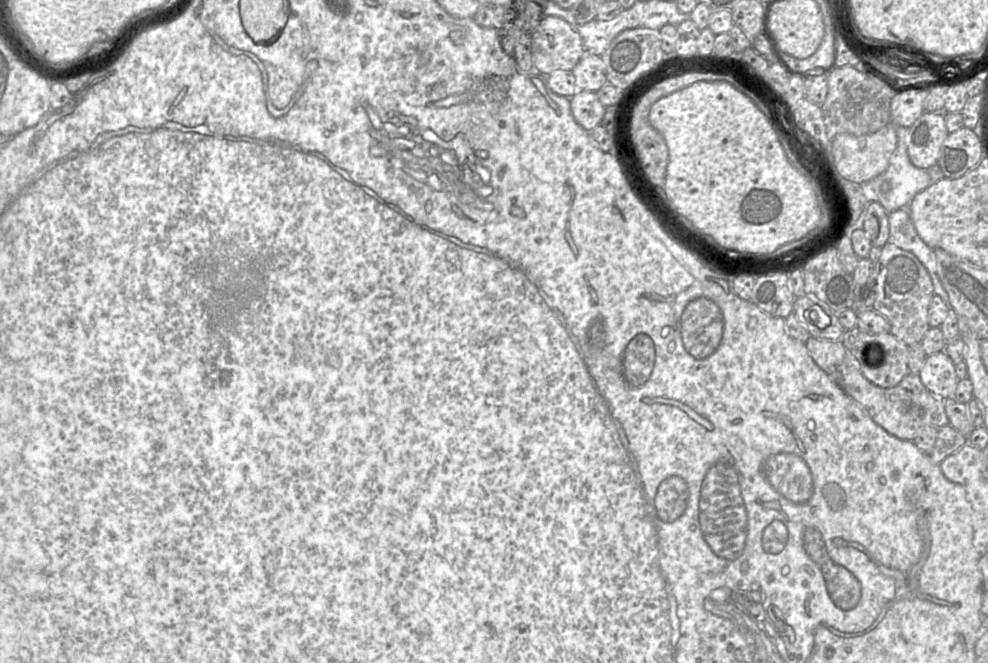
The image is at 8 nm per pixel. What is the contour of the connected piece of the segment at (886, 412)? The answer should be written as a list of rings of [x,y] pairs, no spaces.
[[[810,337],[805,346],[814,362],[838,384],[844,392],[858,402],[875,423],[888,433],[903,440],[913,441],[920,429],[949,425],[945,400],[929,391],[918,374],[908,374],[893,388],[881,388],[867,380],[858,362],[840,341]]]

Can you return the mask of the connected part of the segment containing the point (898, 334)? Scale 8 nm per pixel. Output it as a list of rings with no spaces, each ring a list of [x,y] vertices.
[[[891,243],[881,248],[876,297],[872,309],[889,321],[890,334],[908,346],[921,342],[930,329],[928,309],[934,295],[934,286],[928,271],[912,253]]]

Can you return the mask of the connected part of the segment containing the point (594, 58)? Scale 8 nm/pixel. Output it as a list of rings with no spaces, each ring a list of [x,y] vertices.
[[[588,50],[584,51],[571,73],[579,91],[597,92],[608,83],[601,56]]]

